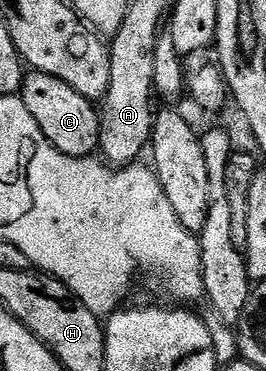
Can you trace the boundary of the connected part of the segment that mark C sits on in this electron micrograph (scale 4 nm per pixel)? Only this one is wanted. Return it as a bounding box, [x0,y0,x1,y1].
[22,70,100,159]

